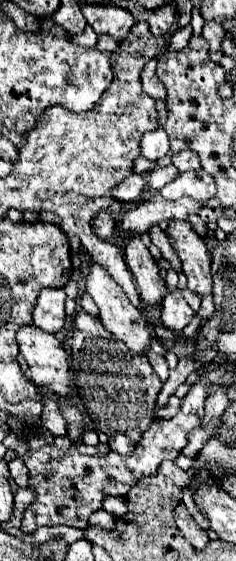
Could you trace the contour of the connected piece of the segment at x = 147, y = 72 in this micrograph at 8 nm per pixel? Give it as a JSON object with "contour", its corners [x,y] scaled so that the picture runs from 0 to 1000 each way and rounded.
{"contour":[[[653,103],[644,111],[627,111],[627,114],[602,121],[602,128],[593,128],[593,132],[602,132],[602,157],[610,157],[610,164],[619,164],[627,171],[644,171],[653,178],[703,178],[703,160],[695,160],[695,153],[669,146],[653,125],[661,125],[661,103]]]}

